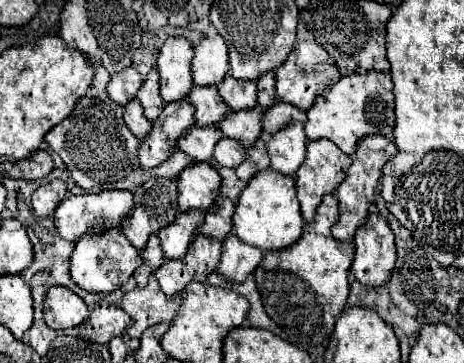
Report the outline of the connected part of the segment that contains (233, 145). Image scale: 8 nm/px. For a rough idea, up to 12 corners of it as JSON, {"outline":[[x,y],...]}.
{"outline":[[222,137],[214,147],[220,167],[234,169],[246,149],[236,139]]}

